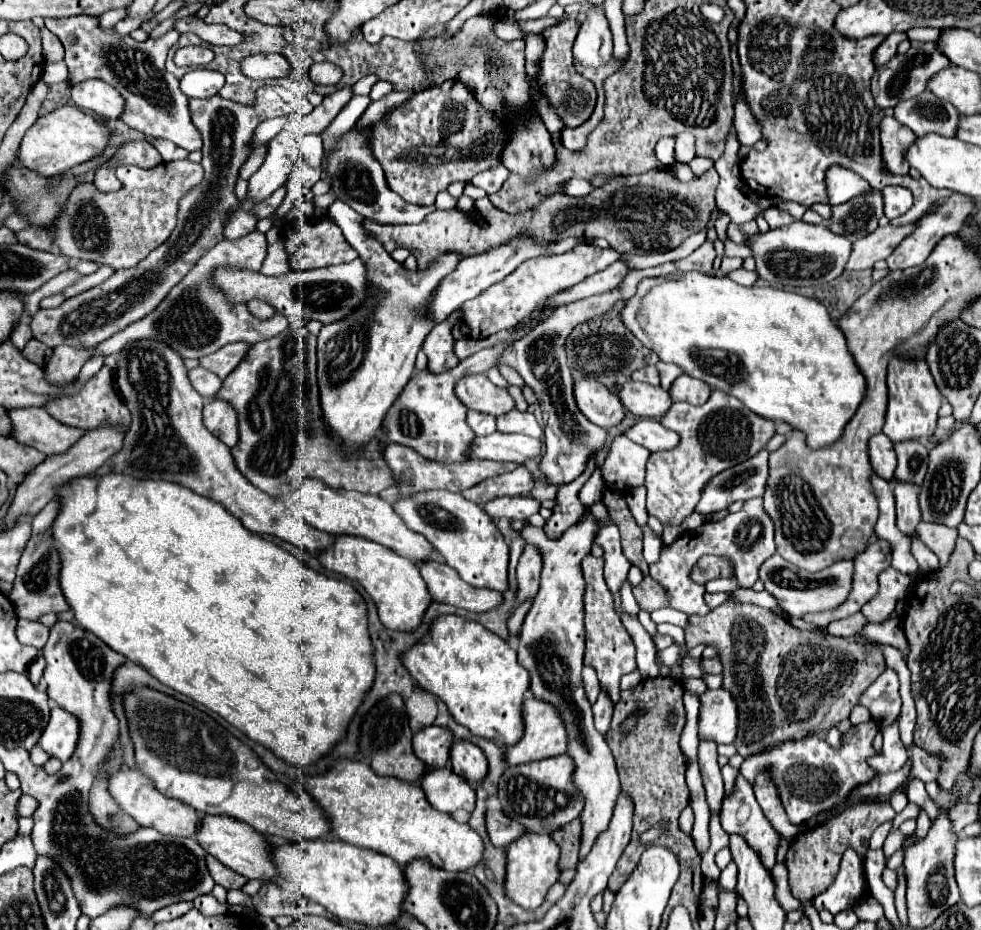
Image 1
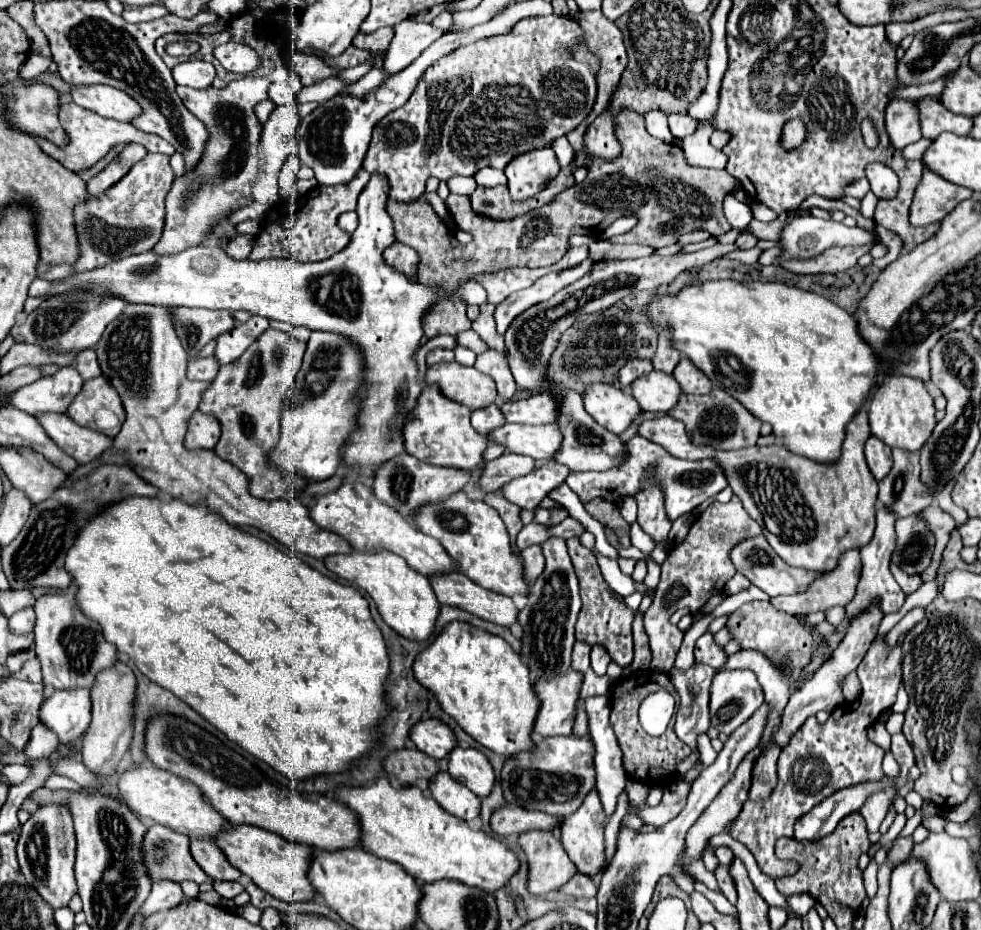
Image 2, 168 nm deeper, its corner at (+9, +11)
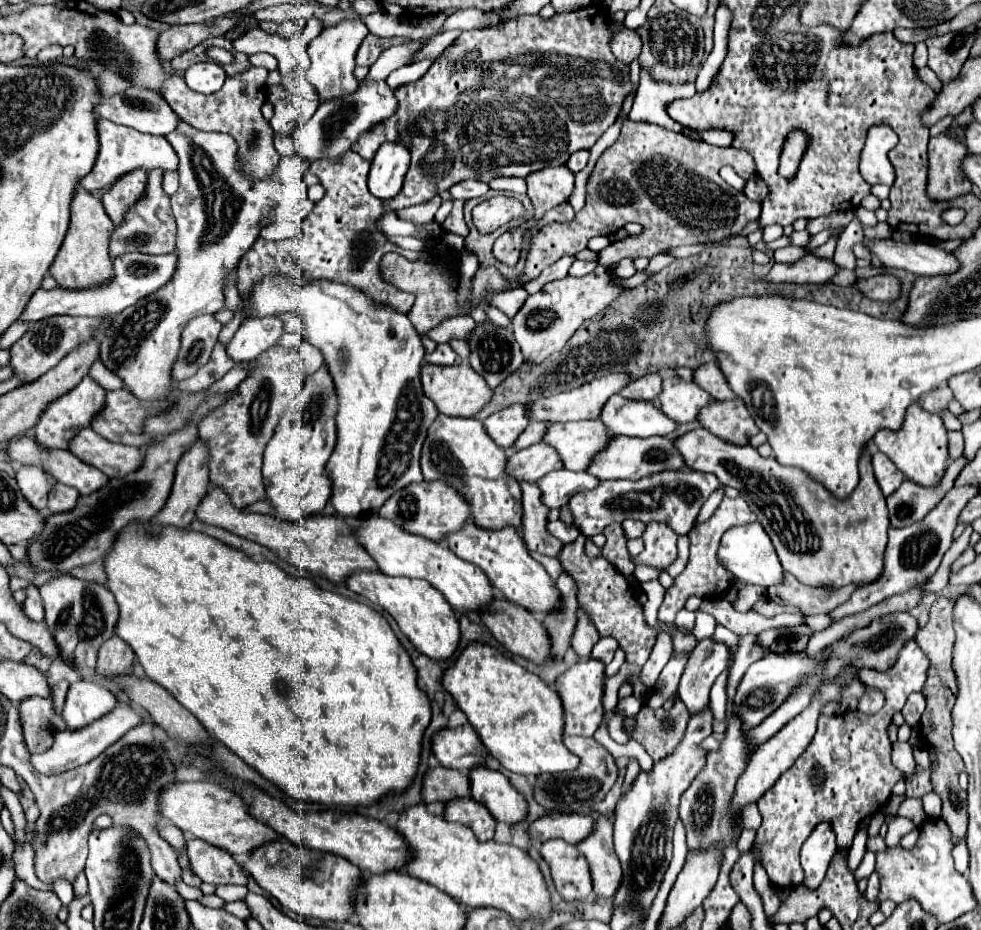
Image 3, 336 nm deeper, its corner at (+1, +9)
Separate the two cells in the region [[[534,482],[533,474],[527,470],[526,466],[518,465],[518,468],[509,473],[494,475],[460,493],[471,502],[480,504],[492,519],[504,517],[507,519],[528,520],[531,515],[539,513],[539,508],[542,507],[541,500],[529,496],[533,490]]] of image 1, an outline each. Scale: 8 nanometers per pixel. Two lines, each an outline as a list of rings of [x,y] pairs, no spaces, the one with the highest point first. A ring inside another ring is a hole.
[[[518,465],[518,468],[509,473],[494,475],[460,493],[483,507],[494,498],[529,495],[534,482],[533,474],[526,466]]]
[[[522,495],[494,498],[494,500],[483,505],[483,510],[492,519],[504,517],[528,520],[531,515],[539,513],[541,507],[541,500],[529,495]]]

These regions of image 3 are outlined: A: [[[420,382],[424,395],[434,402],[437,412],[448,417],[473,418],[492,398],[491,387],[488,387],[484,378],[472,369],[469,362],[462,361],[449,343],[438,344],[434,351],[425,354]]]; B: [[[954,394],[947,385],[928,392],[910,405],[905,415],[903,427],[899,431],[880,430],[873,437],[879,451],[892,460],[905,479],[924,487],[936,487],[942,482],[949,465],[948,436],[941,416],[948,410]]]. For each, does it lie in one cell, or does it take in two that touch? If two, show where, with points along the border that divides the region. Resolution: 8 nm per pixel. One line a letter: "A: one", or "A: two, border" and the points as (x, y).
A: two, border (462, 361), (452, 365), (424, 362)
B: two, border (921, 400), (920, 405), (923, 408), (940, 416)

